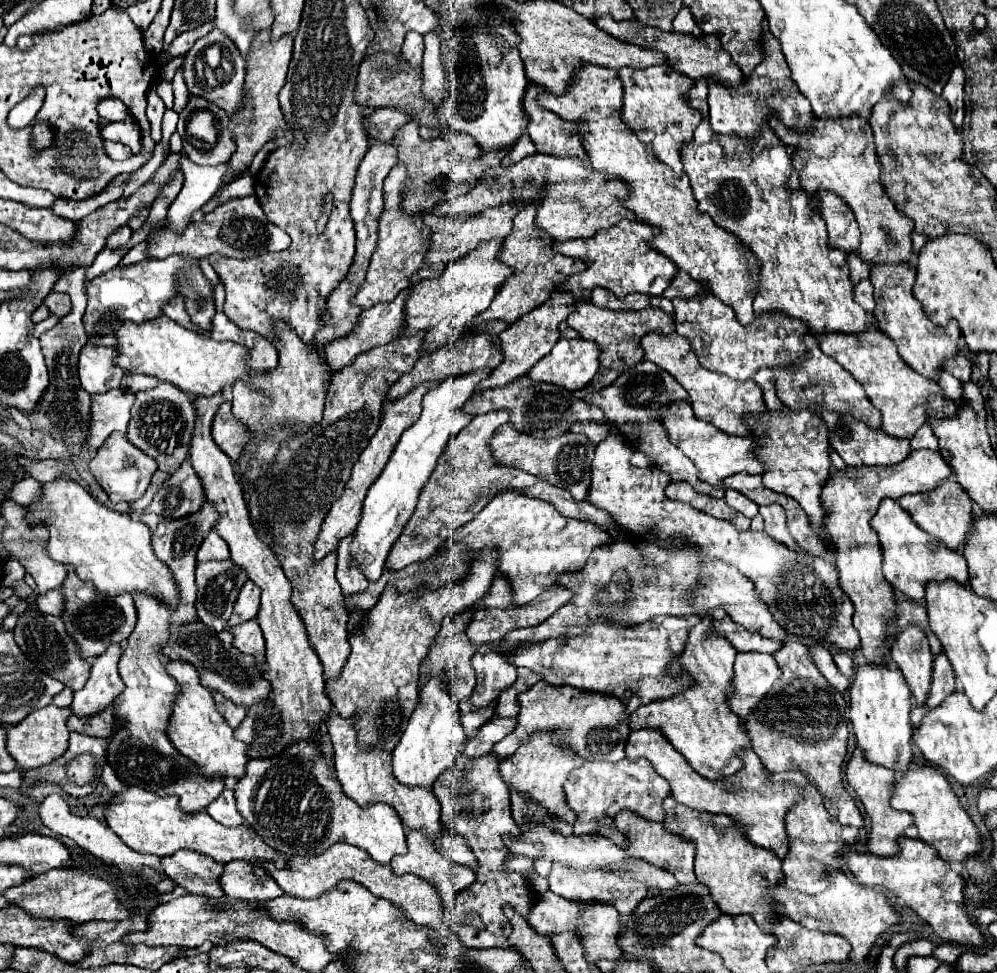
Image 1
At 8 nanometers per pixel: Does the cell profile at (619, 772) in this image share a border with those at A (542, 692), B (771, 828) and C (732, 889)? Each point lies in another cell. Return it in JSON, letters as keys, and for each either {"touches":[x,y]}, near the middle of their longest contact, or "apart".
{"A":{"touches":[605,762]},"B":{"touches":[653,770]},"C":{"touches":[662,807]}}

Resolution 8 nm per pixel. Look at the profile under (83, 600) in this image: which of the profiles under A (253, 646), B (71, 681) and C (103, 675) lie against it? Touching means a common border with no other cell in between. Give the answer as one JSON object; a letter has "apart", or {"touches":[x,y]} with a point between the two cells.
{"A":"apart","B":{"touches":[73,640]},"C":{"touches":[106,649]}}

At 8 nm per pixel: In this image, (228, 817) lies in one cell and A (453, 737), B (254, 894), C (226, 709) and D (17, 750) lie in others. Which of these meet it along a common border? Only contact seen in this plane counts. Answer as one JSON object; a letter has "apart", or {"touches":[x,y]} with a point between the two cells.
{"A":"apart","B":"apart","C":"apart","D":"apart"}

